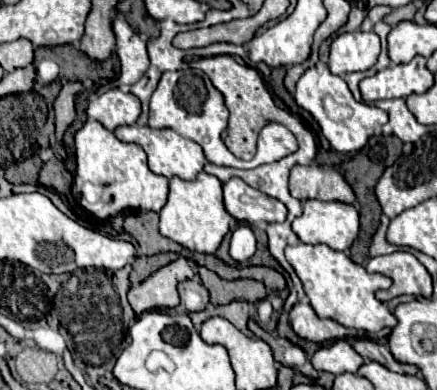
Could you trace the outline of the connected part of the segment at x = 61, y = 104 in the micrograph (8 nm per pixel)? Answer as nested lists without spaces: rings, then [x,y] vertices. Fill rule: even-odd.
[[[64,81],[56,101],[54,101],[54,113],[56,113],[56,141],[62,143],[62,135],[68,129],[68,125],[74,121],[74,95],[82,89],[80,81]]]

